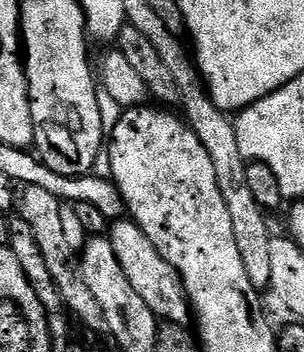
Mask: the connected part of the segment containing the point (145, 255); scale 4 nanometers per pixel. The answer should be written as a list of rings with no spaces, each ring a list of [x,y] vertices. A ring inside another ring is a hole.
[[[121,218],[111,225],[110,239],[114,246],[114,254],[118,254],[118,262],[126,270],[126,278],[130,278],[130,286],[142,294],[146,306],[156,315],[157,321],[169,324],[187,325],[193,319],[194,311],[184,288],[182,278],[162,254],[158,254],[158,246],[146,238],[131,218]]]

